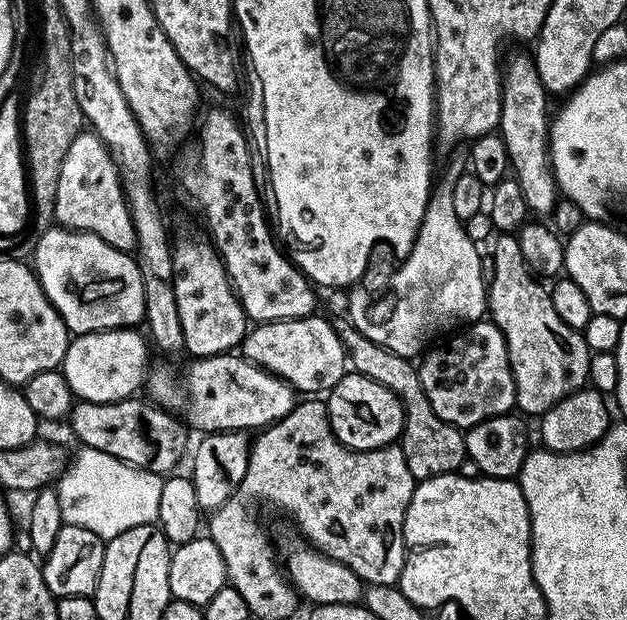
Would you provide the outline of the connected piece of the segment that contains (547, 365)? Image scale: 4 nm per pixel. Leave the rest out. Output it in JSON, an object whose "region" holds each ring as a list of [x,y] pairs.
{"region":[[[501,235],[492,245],[493,273],[491,269],[487,281],[487,313],[507,343],[509,366],[517,388],[516,408],[522,409],[522,414],[542,415],[566,394],[588,382],[591,351],[584,336],[555,315],[551,292],[541,286],[544,284],[524,261],[518,238]]]}

